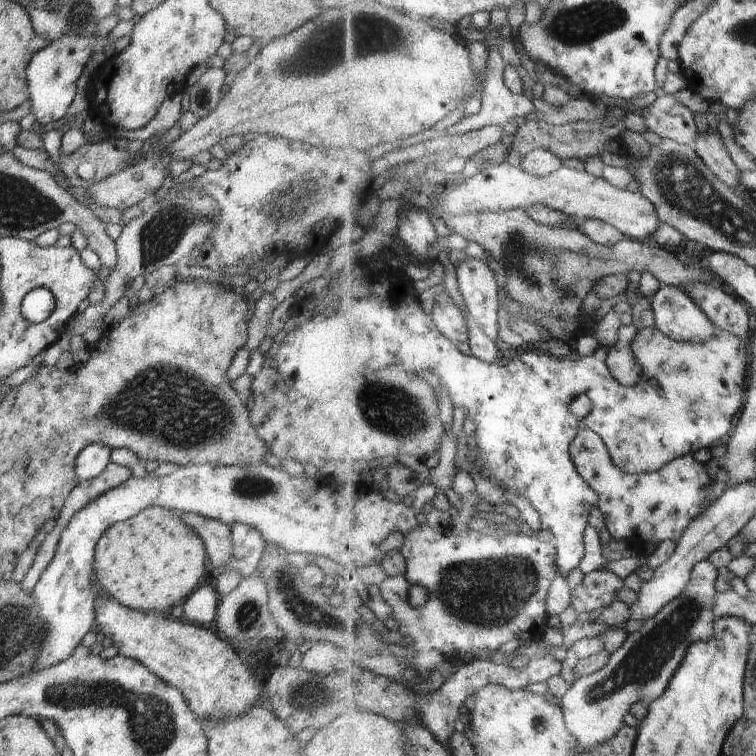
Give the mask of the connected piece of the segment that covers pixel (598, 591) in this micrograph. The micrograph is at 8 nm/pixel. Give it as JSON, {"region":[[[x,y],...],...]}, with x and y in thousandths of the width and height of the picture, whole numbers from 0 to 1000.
{"region":[[[800,753],[783,755],[775,759],[770,772],[757,782],[757,802],[765,812],[796,807],[796,804],[806,803],[821,791],[821,783],[825,776],[825,765],[817,762],[815,757]]]}

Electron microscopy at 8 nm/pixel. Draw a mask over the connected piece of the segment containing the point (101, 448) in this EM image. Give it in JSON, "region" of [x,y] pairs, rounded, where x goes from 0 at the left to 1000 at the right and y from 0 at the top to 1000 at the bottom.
{"region":[[[132,586],[118,587],[103,601],[99,608],[99,623],[106,636],[122,635],[146,612],[147,593]]]}

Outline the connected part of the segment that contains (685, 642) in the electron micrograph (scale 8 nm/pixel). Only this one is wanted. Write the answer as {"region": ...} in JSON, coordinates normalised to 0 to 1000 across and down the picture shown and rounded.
{"region":[[[938,739],[929,742],[918,753],[917,767],[913,769],[907,783],[901,790],[882,799],[866,817],[853,823],[845,836],[833,837],[832,847],[815,864],[808,865],[807,876],[796,886],[779,896],[770,896],[754,907],[741,930],[747,939],[754,966],[769,981],[767,992],[770,995],[788,992],[794,985],[816,975],[825,963],[825,952],[828,952],[831,942],[835,942],[843,929],[864,930],[873,922],[878,922],[897,885],[905,878],[913,857],[923,848],[938,848],[947,839],[950,817],[946,807],[948,791],[954,786],[948,779],[950,766],[950,751],[942,742]]]}

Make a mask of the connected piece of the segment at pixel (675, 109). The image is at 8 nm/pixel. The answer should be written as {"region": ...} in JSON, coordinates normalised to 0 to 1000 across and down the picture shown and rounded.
{"region":[[[889,126],[870,130],[856,143],[852,156],[858,172],[870,176],[877,184],[889,183],[918,193],[926,177],[918,148],[910,140],[894,135]]]}

